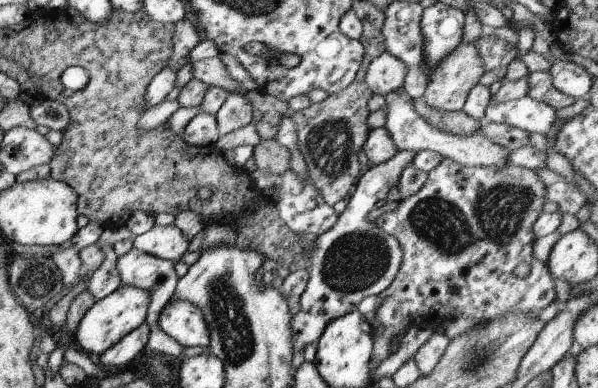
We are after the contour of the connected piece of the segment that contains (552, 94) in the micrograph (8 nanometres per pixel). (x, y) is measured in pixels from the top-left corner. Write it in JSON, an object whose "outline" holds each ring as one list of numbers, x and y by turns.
{"outline":[[549,72,530,73,527,81,529,90,527,96,533,100,543,102,554,110,572,105,576,99,557,92,552,86]]}

